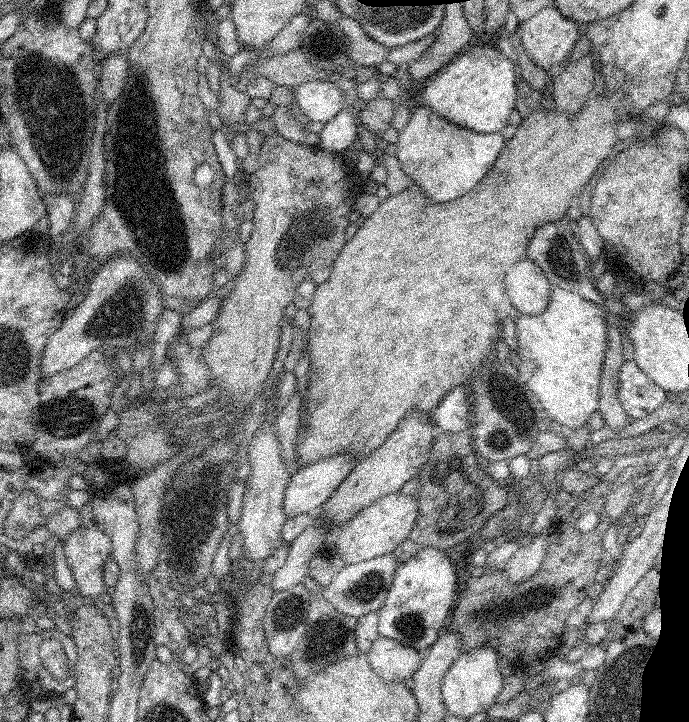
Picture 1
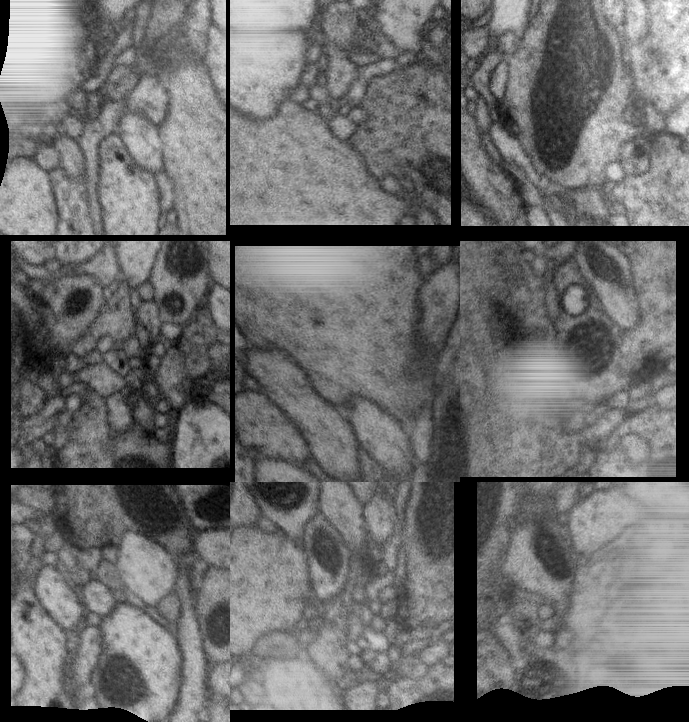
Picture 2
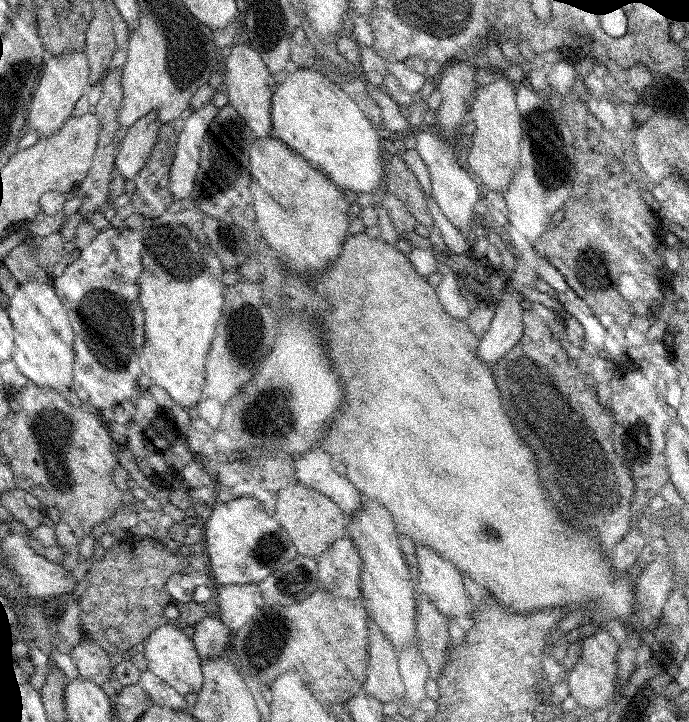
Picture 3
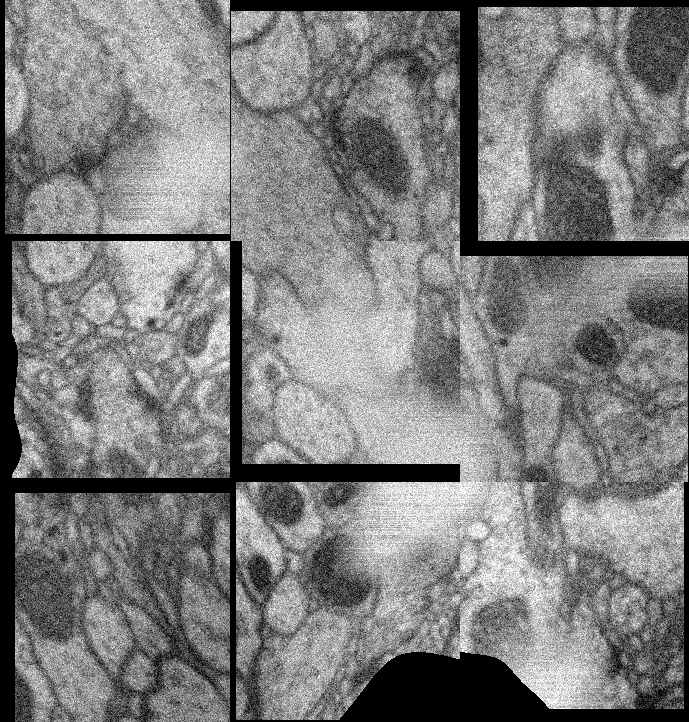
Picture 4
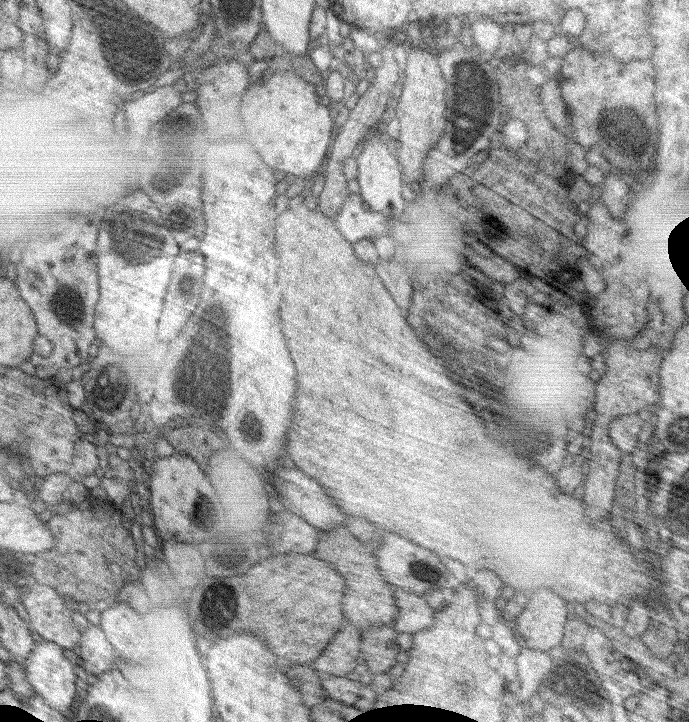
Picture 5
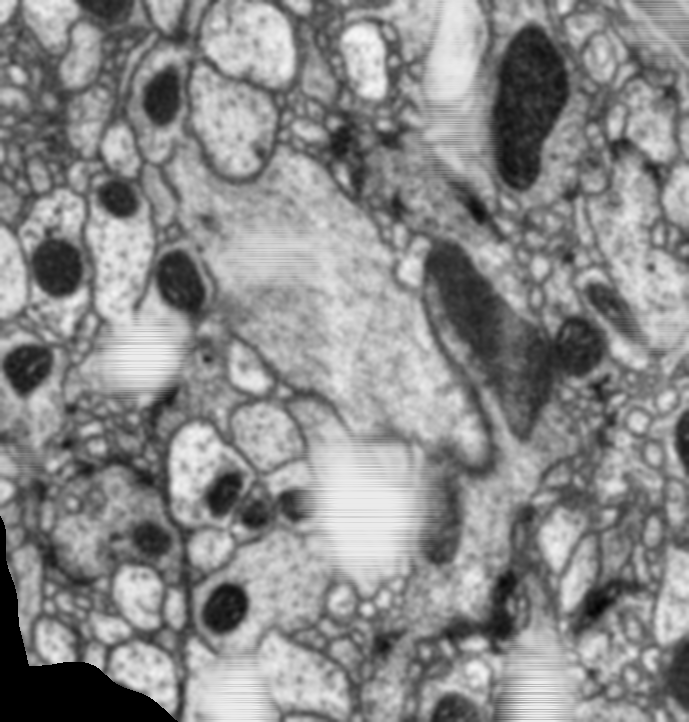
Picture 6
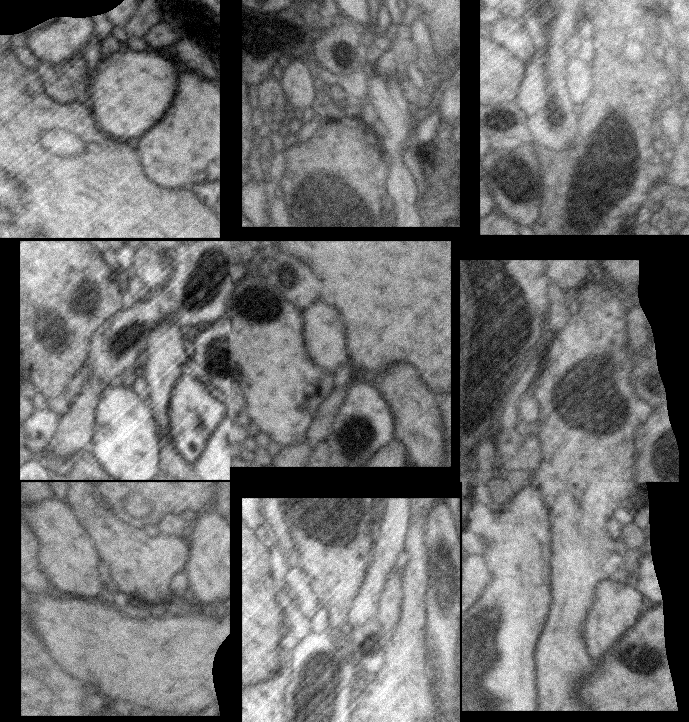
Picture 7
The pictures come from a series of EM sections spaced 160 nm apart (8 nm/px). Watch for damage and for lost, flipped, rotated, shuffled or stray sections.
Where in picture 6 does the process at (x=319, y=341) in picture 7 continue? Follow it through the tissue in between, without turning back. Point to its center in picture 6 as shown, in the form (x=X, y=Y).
(x=118, y=152)

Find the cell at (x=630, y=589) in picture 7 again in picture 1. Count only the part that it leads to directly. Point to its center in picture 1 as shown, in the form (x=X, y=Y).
(x=18, y=204)

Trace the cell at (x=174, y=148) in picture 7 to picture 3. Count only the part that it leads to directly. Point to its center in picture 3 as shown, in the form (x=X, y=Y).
(x=303, y=207)

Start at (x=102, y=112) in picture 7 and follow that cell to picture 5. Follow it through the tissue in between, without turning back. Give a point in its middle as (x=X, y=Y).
(x=292, y=122)

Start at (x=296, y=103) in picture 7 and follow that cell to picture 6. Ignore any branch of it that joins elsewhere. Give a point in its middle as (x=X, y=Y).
(x=363, y=48)

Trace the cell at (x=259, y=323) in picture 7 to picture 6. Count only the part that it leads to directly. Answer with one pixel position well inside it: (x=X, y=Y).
(x=121, y=230)

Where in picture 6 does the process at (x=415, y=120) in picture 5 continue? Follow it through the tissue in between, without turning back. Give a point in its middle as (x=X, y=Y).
(x=414, y=12)

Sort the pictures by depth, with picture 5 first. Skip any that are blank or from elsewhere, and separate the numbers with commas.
5, 3, 6, 2, 1, 4, 7

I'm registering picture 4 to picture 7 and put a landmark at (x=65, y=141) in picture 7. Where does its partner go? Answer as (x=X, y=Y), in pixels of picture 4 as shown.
(x=165, y=12)

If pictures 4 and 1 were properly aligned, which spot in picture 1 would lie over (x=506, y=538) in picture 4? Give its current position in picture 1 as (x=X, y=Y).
(x=167, y=618)

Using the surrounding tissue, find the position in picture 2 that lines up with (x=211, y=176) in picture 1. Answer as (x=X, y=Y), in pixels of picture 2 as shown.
(x=506, y=83)

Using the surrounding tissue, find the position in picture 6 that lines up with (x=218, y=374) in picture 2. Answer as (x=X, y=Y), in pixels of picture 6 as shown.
(x=215, y=413)

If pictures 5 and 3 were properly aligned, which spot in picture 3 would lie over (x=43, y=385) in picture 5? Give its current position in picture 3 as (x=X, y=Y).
(x=87, y=427)

